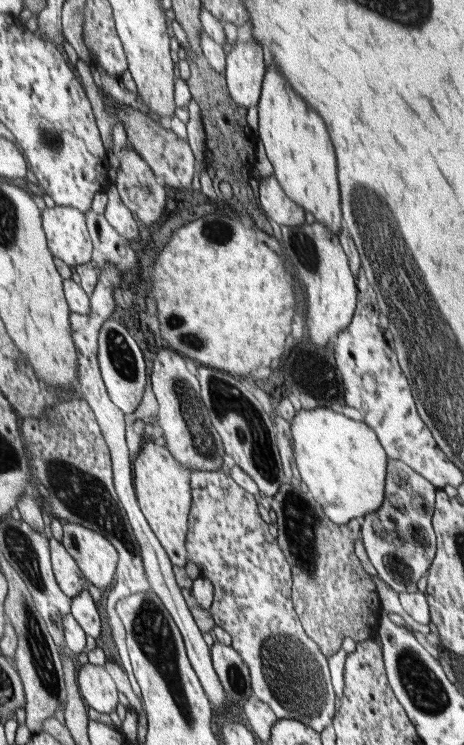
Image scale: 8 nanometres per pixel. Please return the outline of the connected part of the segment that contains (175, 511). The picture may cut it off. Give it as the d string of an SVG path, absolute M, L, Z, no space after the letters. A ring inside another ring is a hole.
M143 440L137 458L133 460L133 490L137 498L137 506L145 516L149 528L161 542L167 558L173 568L183 568L185 564L185 538L189 530L189 506L191 506L191 482L189 470L177 462L163 444L155 444L153 440Z

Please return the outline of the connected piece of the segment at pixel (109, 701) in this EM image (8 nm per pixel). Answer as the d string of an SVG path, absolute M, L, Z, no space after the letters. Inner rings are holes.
M77 664L77 690L85 706L97 712L113 712L117 704L117 690L109 672L101 664Z

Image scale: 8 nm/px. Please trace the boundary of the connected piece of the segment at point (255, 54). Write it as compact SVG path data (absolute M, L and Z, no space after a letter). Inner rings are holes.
M241 36L227 52L225 52L225 82L227 82L227 92L233 98L237 106L249 108L259 102L261 98L261 78L263 74L263 54L261 46L251 40Z

